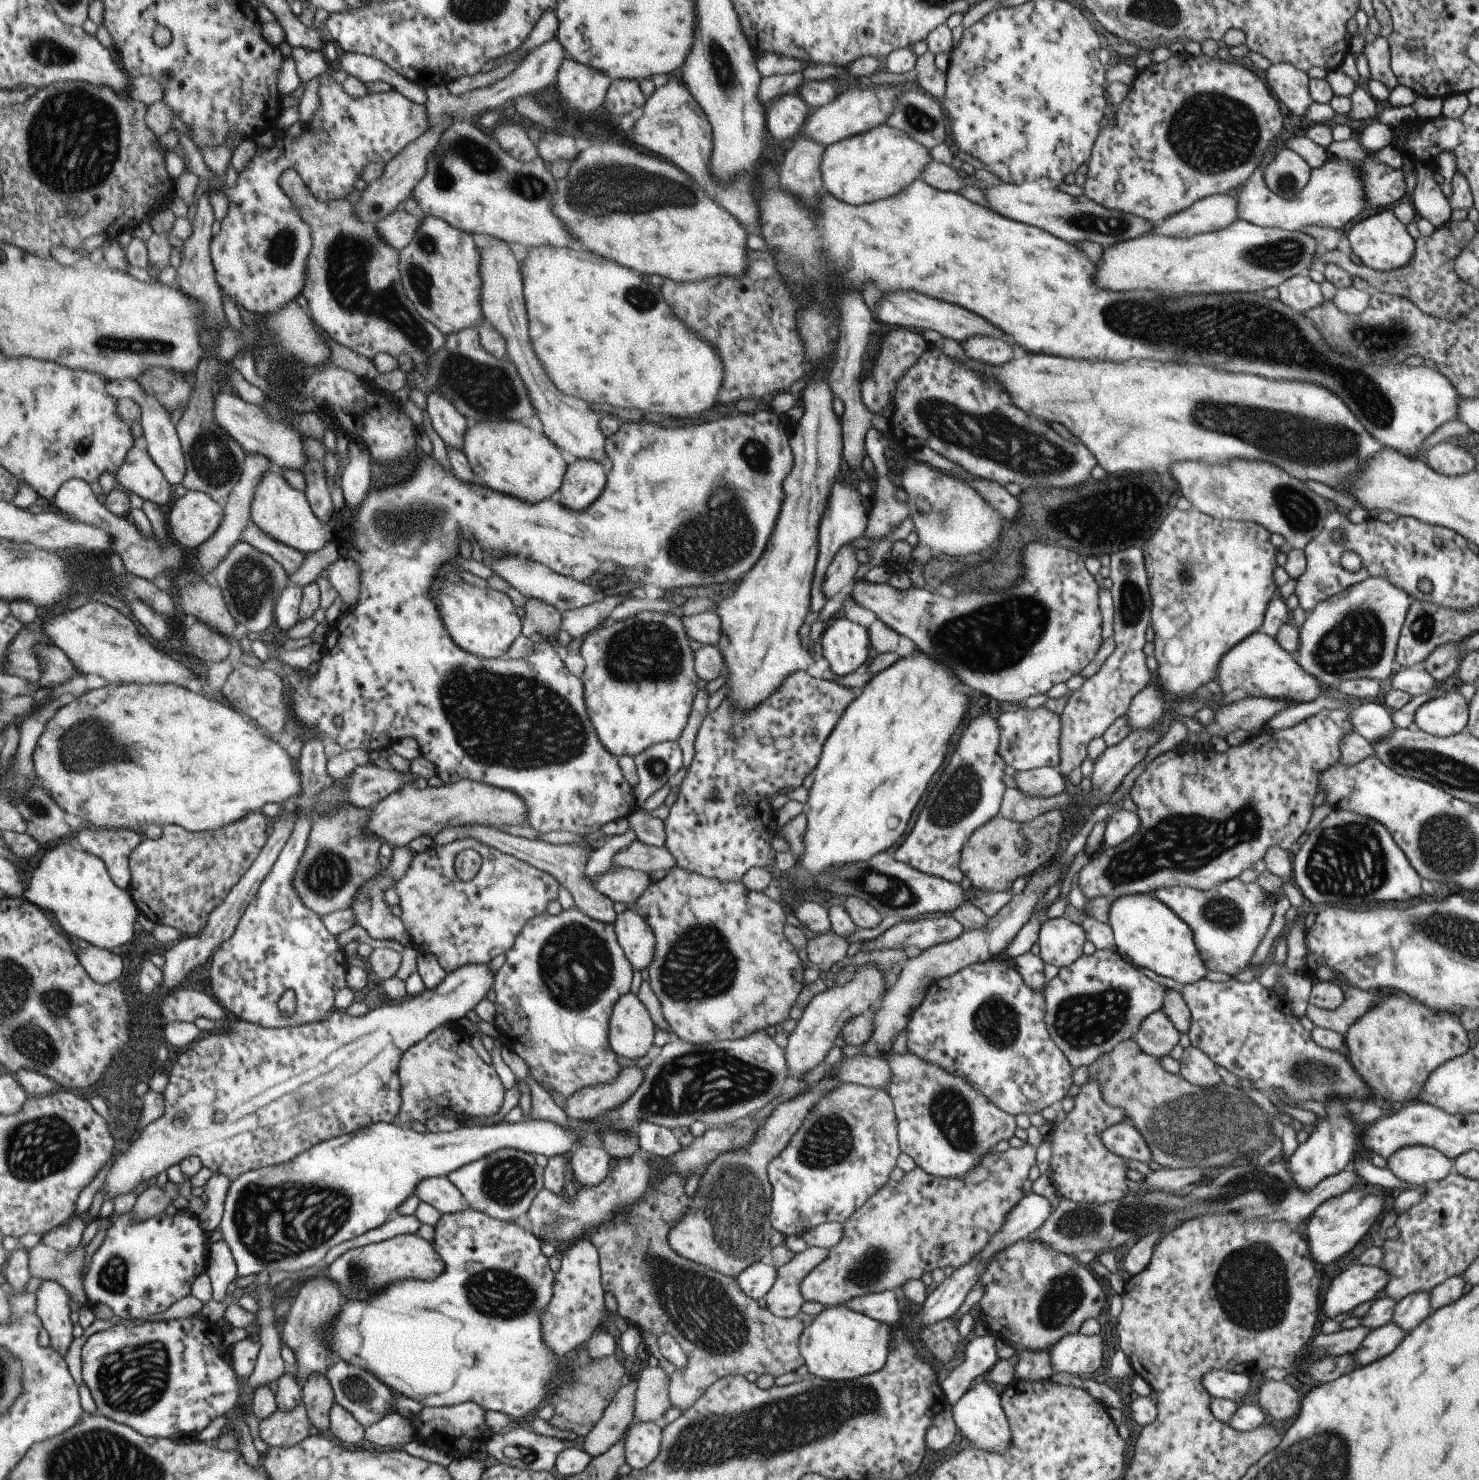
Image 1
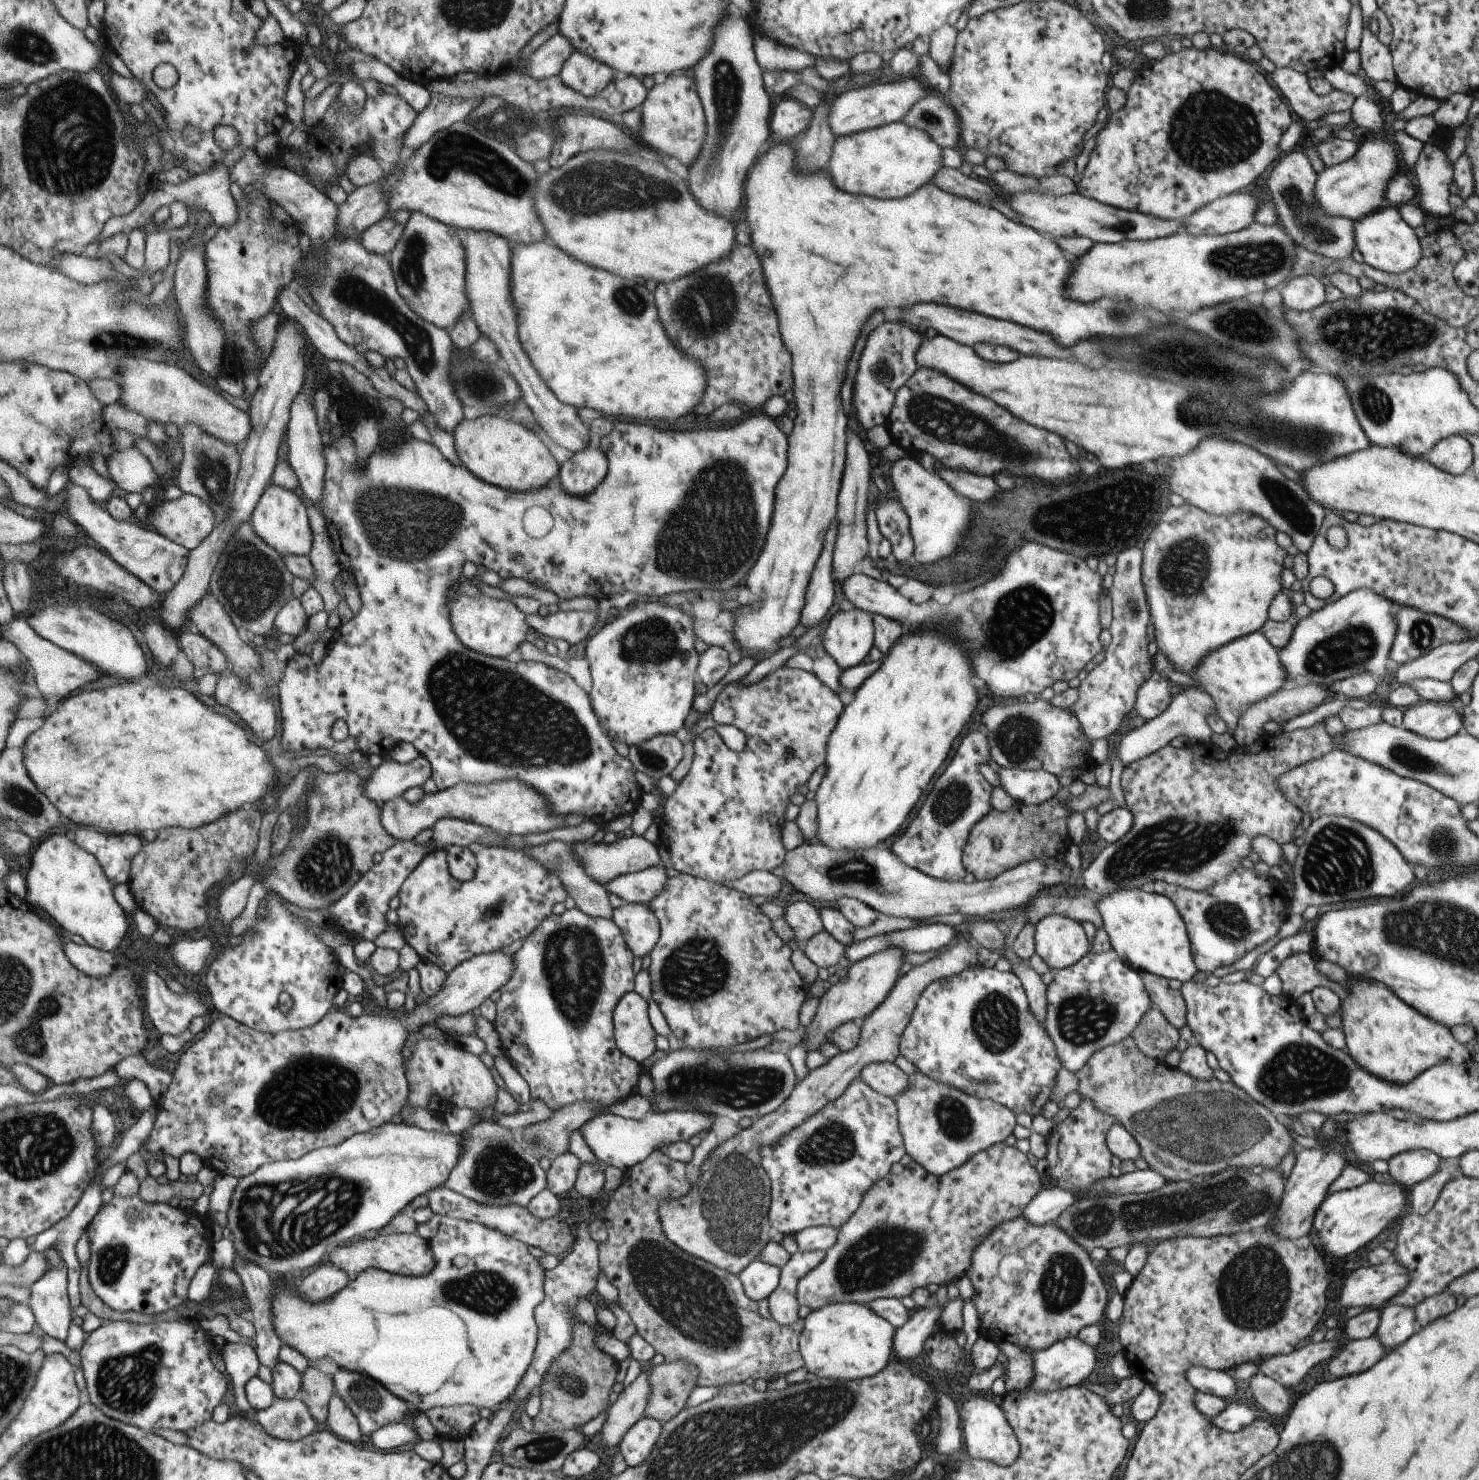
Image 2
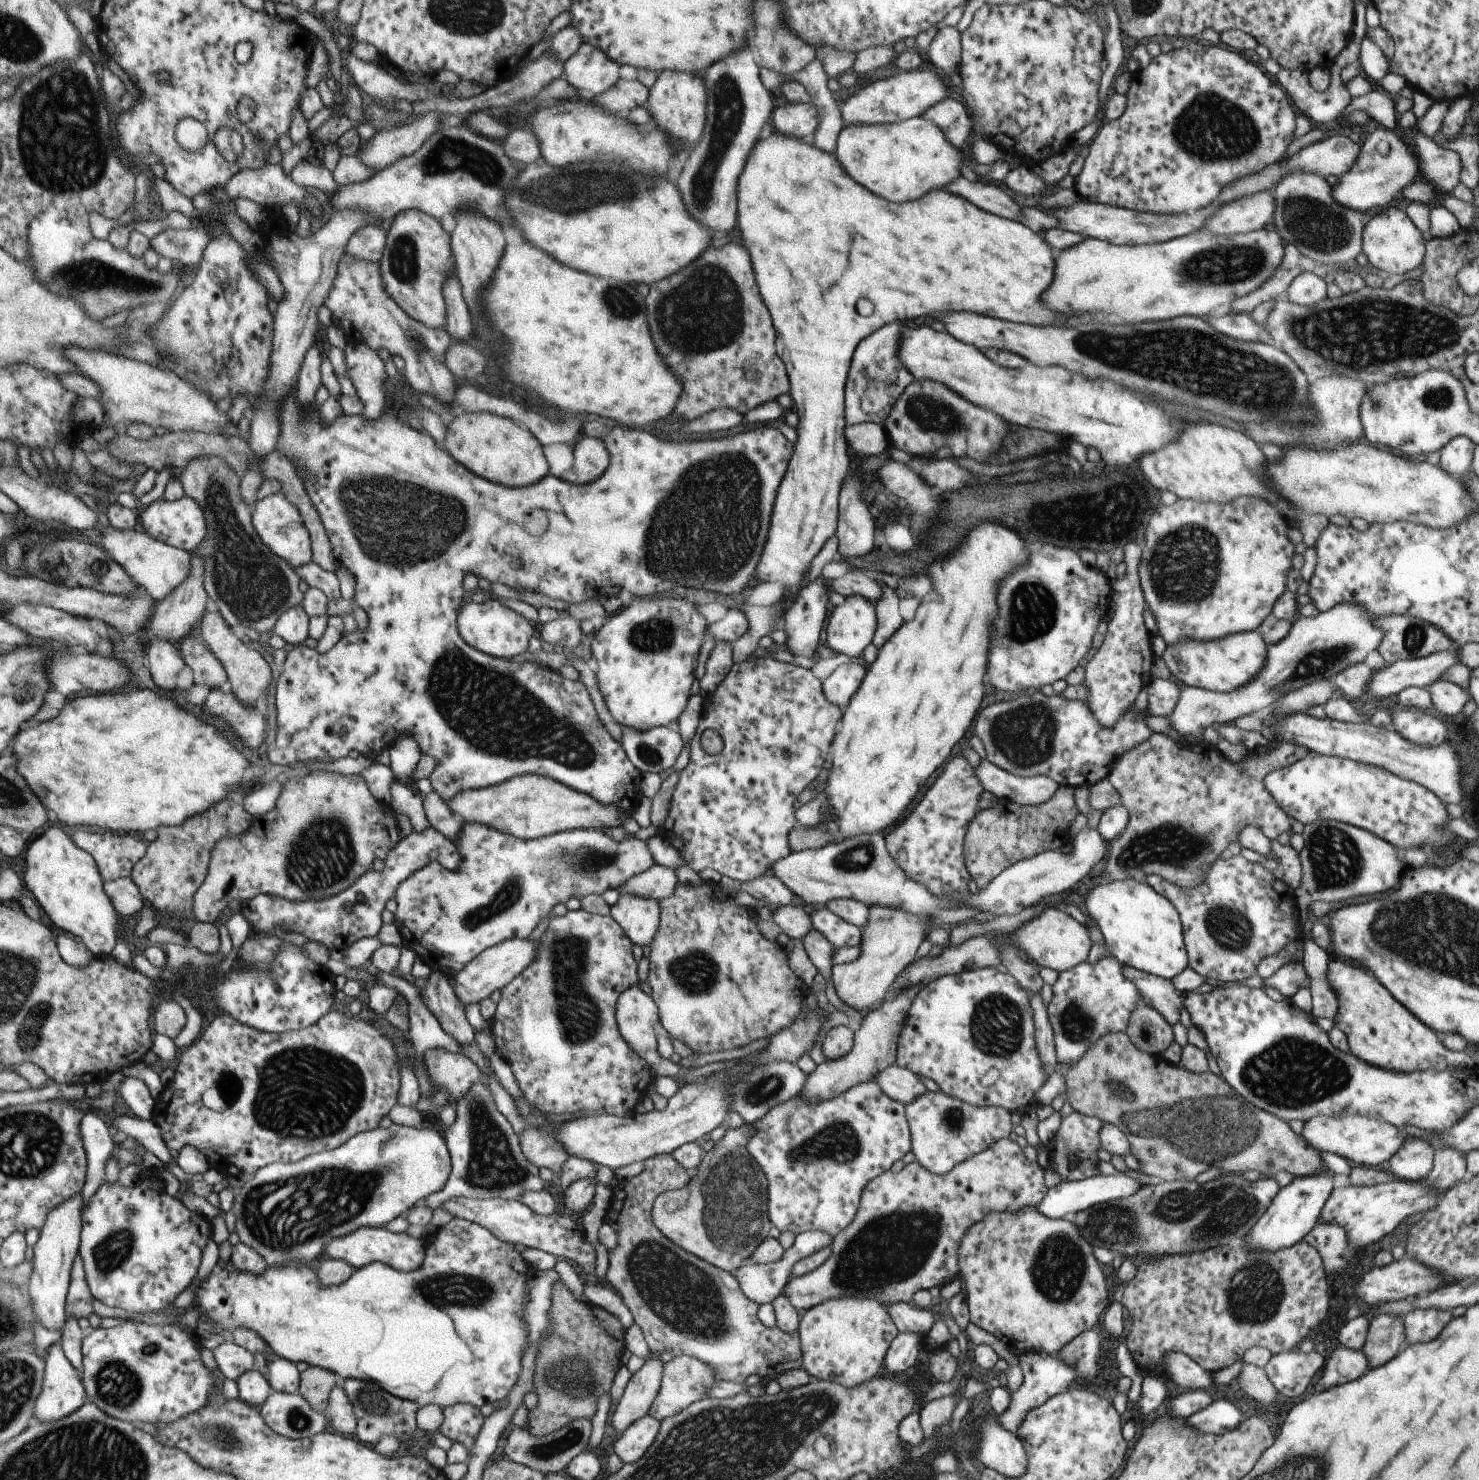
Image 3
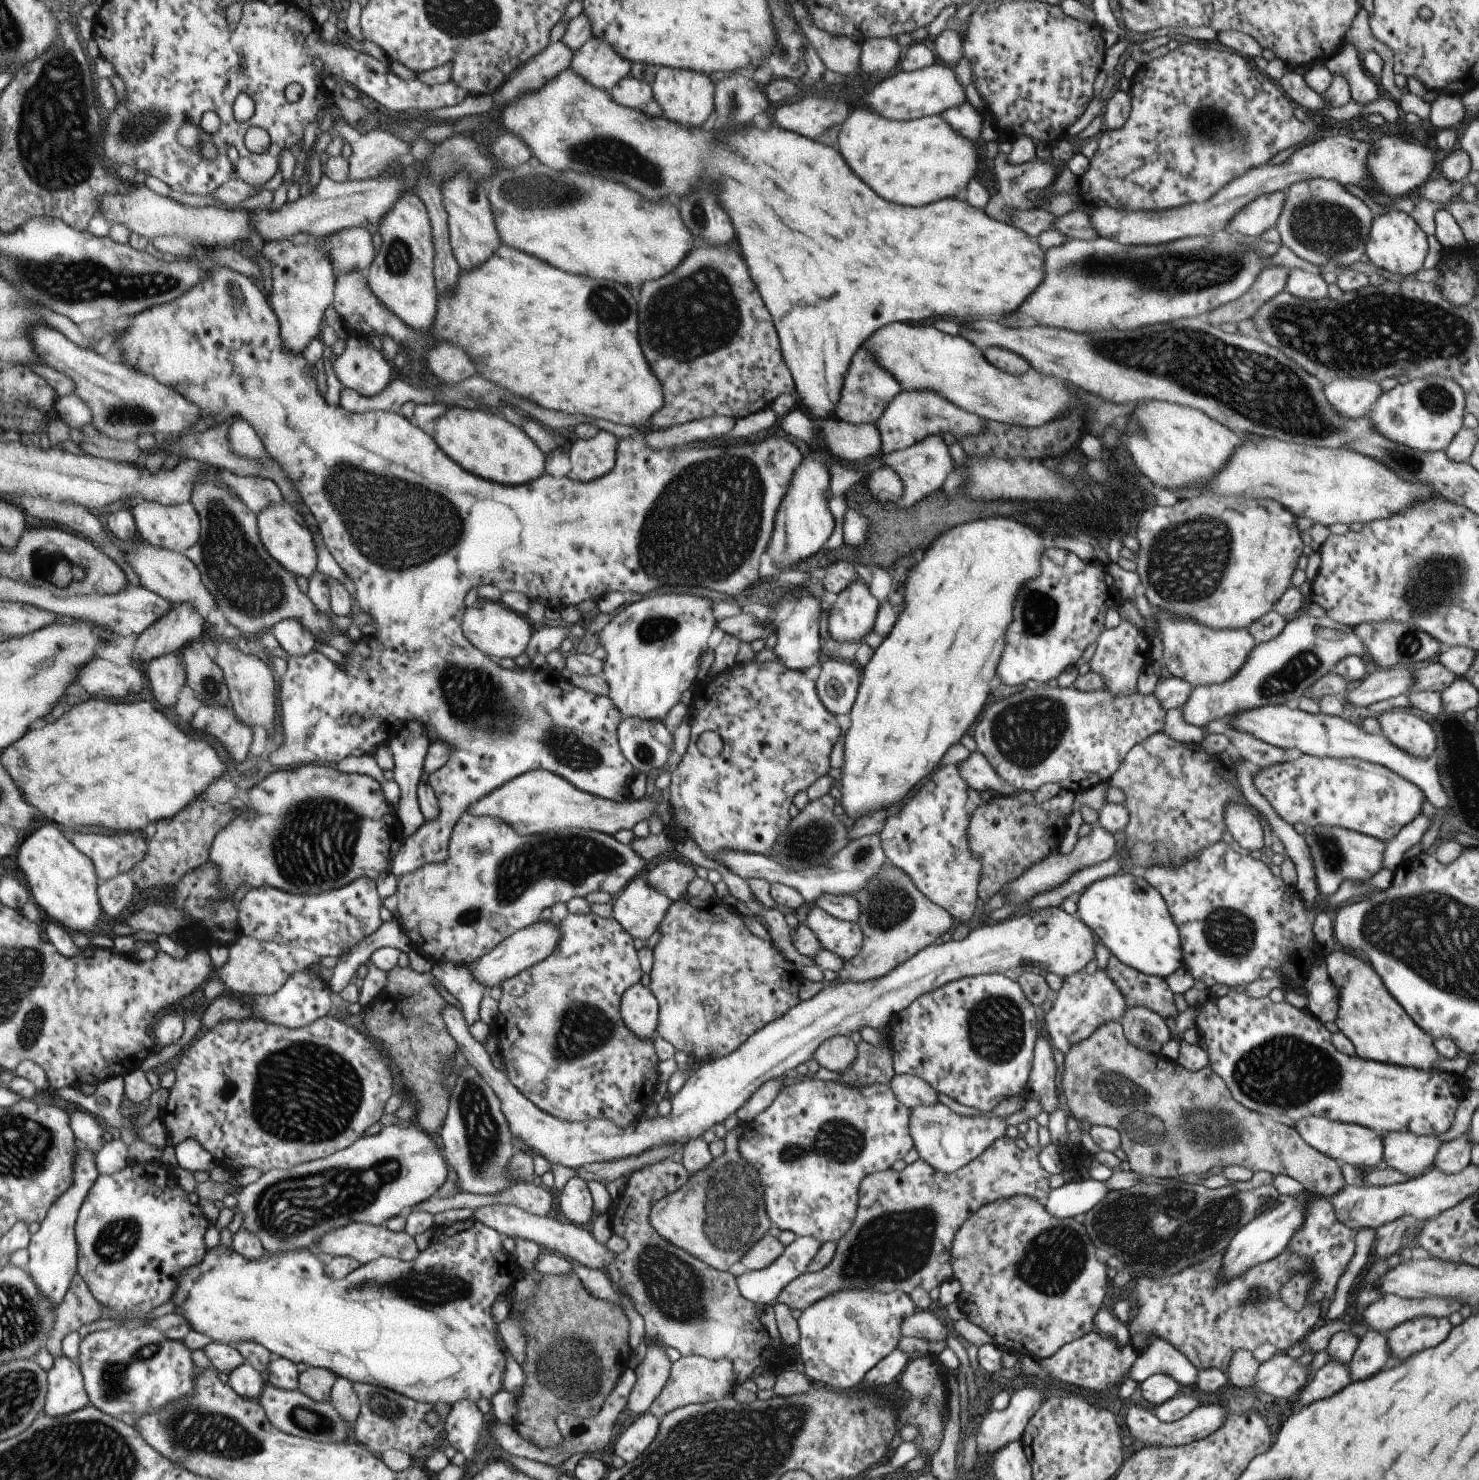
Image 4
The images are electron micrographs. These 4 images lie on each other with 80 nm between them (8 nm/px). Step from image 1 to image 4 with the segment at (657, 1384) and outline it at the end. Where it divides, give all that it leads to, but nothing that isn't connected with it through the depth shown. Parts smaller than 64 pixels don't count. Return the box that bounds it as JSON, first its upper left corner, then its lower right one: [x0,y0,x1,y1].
[647,1355,736,1420]

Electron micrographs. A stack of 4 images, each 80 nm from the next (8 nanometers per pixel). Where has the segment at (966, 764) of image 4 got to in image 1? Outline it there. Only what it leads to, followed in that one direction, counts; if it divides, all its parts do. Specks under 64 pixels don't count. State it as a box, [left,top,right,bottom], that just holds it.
[1012,767,1069,798]

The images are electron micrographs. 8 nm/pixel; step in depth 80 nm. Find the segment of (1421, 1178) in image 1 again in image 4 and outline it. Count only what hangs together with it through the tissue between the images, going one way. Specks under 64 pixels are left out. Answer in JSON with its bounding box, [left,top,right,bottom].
[1382,1131,1441,1176]

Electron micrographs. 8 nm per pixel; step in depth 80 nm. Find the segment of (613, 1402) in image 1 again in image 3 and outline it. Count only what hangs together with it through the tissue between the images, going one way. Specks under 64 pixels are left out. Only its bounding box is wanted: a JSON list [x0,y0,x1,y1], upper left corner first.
[608,1356,663,1433]

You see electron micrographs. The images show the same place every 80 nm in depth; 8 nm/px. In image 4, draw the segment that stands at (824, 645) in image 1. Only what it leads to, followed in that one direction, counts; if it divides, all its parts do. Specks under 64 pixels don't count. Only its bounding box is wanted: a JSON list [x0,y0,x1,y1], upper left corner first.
[827,578,878,643]

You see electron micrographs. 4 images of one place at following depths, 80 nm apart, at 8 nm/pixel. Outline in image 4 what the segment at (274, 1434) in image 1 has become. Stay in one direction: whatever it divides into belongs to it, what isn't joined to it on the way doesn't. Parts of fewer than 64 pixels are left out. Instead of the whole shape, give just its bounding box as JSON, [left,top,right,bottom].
[259,1383,353,1443]

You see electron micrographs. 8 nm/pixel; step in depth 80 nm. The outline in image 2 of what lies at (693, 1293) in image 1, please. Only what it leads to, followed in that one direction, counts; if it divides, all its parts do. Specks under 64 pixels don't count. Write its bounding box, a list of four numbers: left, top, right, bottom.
[598,1150,804,1386]

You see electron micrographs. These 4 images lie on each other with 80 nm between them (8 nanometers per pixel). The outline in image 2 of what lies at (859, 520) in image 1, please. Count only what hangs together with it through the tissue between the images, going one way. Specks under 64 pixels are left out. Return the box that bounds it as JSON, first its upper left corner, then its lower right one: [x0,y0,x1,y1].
[798,528,835,630]

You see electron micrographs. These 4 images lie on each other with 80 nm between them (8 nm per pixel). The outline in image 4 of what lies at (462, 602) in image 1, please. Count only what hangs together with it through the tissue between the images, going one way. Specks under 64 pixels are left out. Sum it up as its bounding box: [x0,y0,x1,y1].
[461,601,534,660]

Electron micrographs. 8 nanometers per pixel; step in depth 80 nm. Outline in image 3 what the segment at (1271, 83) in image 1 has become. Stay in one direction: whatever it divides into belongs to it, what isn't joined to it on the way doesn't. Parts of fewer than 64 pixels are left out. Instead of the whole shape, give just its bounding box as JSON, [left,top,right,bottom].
[1275,36,1360,124]

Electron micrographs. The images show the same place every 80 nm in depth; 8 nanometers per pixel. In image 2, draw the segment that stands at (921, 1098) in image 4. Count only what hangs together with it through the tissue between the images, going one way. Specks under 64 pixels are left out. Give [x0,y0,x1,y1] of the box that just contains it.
[858,1063,909,1098]

